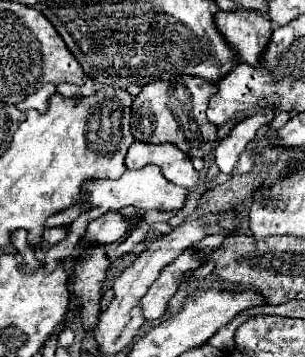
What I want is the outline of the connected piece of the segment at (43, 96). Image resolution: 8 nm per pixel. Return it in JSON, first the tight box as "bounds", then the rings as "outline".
{"bounds":[17,83,57,113],"outline":[[[47,83],[47,85],[43,85],[35,95],[27,97],[25,101],[21,101],[21,103],[17,105],[17,109],[19,109],[19,111],[35,109],[35,111],[45,113],[45,111],[47,111],[47,105],[49,105],[49,99],[51,99],[55,93],[57,93],[57,91],[55,91],[55,87],[53,87],[51,83]]]}

